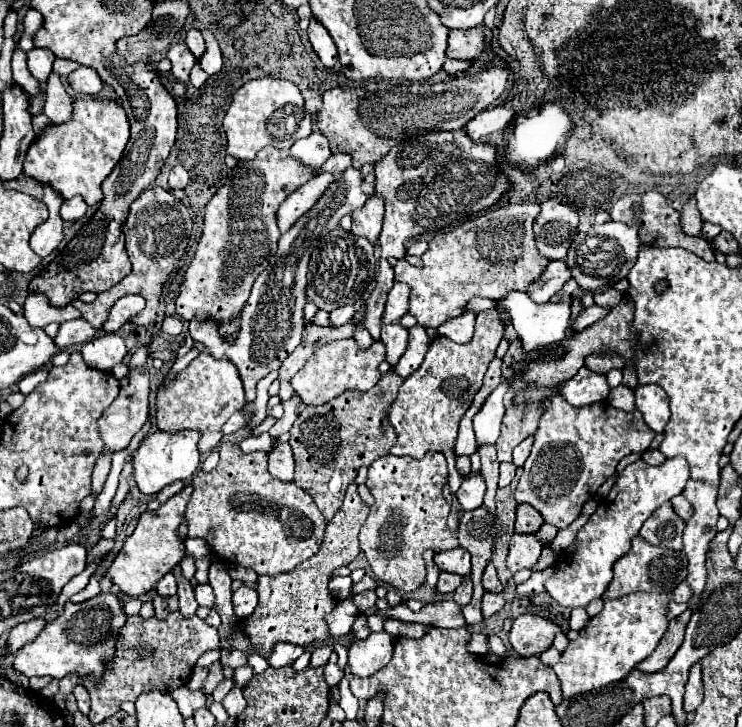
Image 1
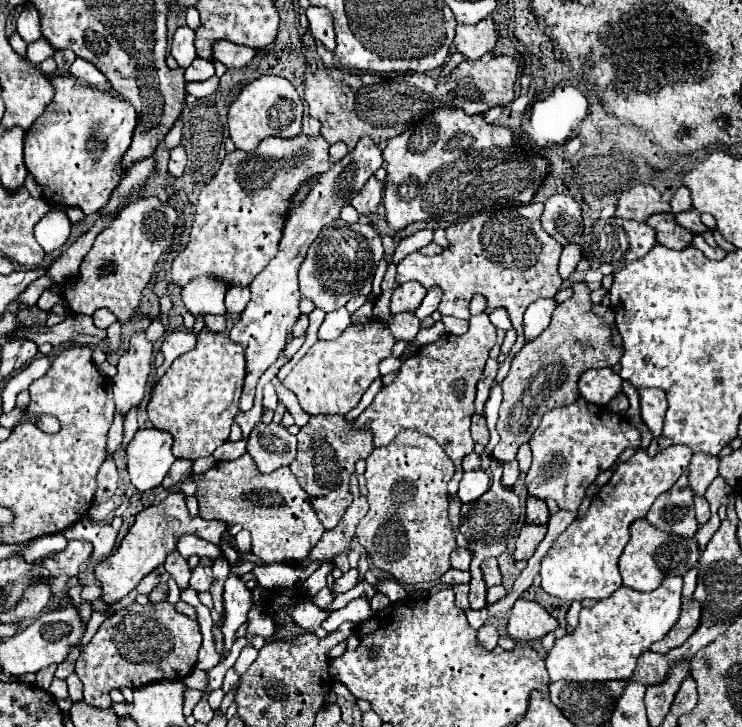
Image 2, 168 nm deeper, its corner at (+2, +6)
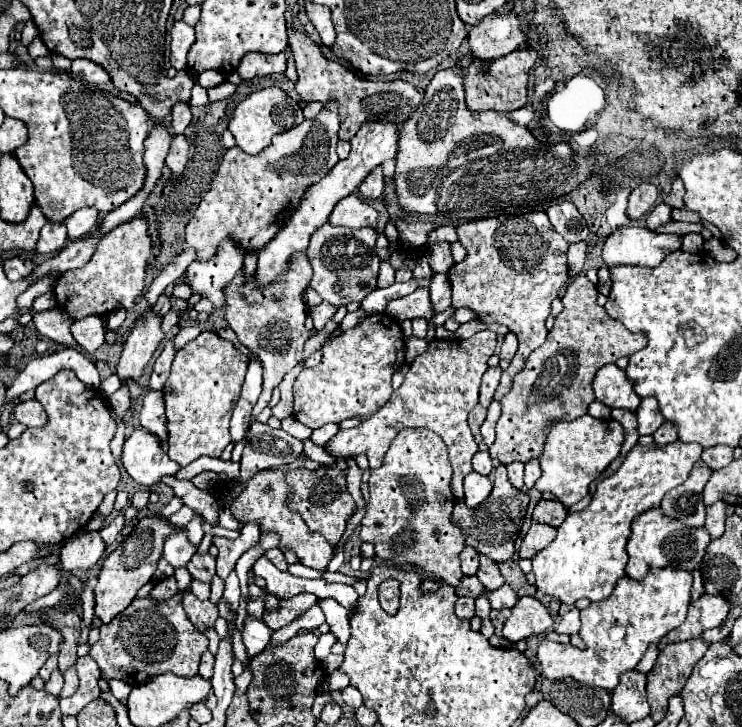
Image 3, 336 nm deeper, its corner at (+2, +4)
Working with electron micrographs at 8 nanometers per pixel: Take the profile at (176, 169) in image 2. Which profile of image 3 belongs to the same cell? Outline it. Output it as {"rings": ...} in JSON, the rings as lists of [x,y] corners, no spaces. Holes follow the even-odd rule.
{"rings":[[[176,136],[172,146],[170,146],[170,152],[166,156],[166,166],[174,172],[174,174],[180,174],[184,170],[188,162],[188,140],[186,136]]]}

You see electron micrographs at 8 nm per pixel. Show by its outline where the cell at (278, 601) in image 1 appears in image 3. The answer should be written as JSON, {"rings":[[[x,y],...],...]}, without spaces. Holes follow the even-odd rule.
{"rings":[[[348,458],[346,460],[348,464],[348,470],[346,470],[346,480],[348,480],[348,492],[352,494],[354,502],[358,508],[364,506],[364,498],[360,494],[360,484],[362,484],[362,470],[356,466],[356,460],[354,458]]]}

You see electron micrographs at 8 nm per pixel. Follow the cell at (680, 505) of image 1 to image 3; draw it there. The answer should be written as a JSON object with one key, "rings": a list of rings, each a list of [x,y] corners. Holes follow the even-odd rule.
{"rings":[[[716,502],[706,508],[706,524],[704,528],[710,532],[712,538],[720,538],[724,534],[724,522],[726,522],[726,502]]]}

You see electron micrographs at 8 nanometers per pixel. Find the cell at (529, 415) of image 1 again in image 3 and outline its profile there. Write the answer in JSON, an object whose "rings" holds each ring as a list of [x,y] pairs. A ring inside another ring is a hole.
{"rings":[[[584,274],[572,278],[562,296],[564,310],[556,316],[556,324],[548,332],[544,346],[534,350],[526,368],[516,374],[512,390],[502,398],[496,442],[490,446],[490,456],[494,460],[502,464],[510,464],[514,460],[526,464],[540,458],[544,438],[552,424],[584,416],[590,402],[594,402],[592,378],[596,372],[602,366],[612,364],[622,356],[632,356],[646,346],[644,334],[630,332],[624,324],[614,322],[602,306],[596,304],[596,298],[598,290]]]}

